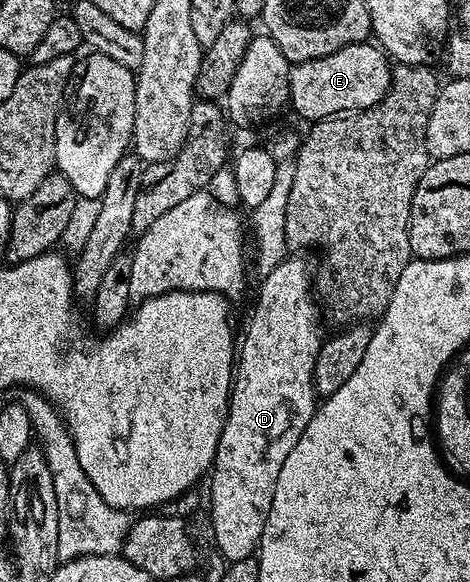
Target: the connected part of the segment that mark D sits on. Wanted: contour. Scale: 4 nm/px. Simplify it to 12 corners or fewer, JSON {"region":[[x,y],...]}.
{"region":[[303,257],[262,278],[212,462],[212,538],[257,553],[316,414]]}

